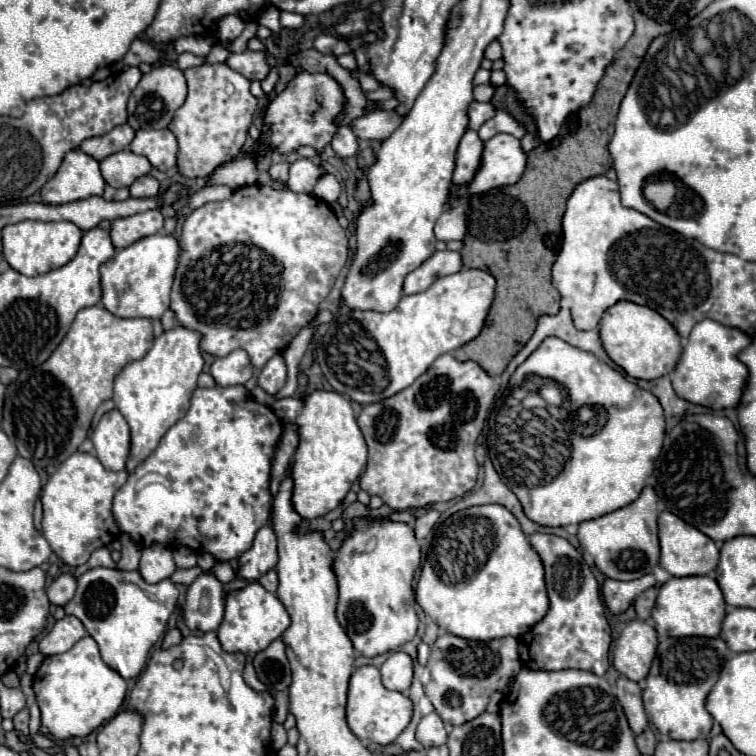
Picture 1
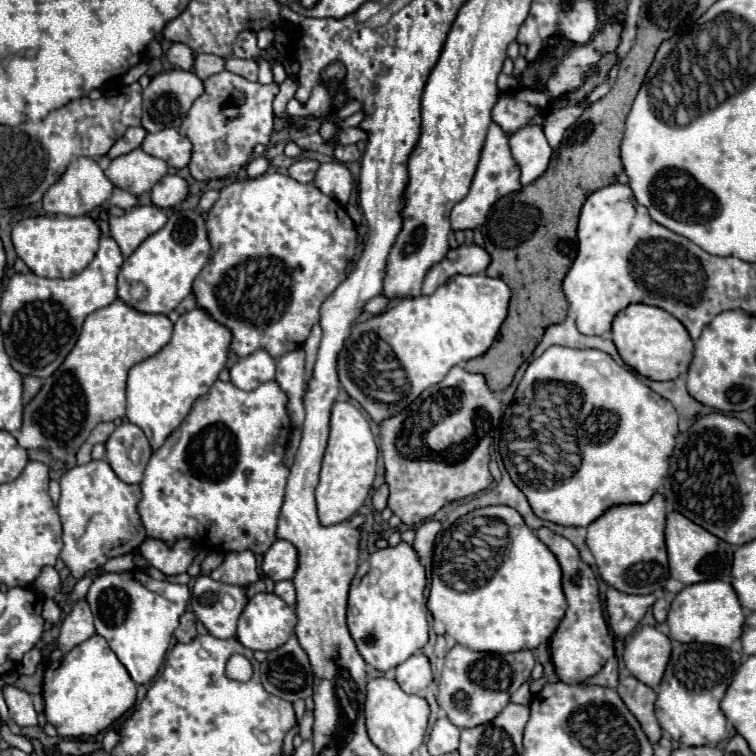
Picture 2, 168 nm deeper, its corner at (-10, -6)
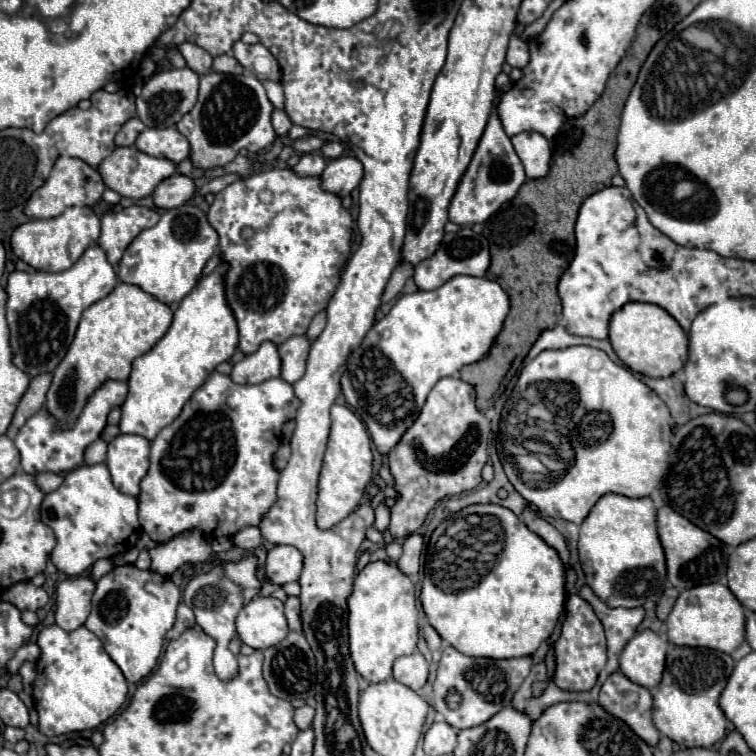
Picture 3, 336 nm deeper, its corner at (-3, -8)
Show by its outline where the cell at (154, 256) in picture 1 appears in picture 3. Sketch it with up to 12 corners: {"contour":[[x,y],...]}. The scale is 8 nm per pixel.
{"contour":[[195,205],[125,249],[119,279],[179,303],[219,245]]}

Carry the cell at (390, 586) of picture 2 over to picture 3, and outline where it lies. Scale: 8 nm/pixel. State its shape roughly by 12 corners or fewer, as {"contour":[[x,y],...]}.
{"contour":[[369,563],[349,597],[357,673],[387,681],[415,651],[415,587]]}

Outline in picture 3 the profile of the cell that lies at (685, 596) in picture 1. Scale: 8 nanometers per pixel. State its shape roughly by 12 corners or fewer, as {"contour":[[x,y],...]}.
{"contour":[[719,583],[683,591],[667,621],[675,645],[733,653],[745,609]]}

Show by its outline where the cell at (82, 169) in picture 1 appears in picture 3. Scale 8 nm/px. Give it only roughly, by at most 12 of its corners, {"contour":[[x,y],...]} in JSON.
{"contour":[[59,157],[23,213],[51,219],[93,207],[105,191],[97,169]]}

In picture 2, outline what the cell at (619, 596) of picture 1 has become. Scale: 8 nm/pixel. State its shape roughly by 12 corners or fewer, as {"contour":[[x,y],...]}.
{"contour":[[608,589],[612,635],[626,637],[654,595]]}

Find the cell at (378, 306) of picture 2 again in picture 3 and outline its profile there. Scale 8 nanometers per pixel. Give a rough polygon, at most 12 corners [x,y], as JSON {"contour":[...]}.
{"contour":[[403,263],[385,287],[383,303],[389,303],[413,275],[413,265]]}

